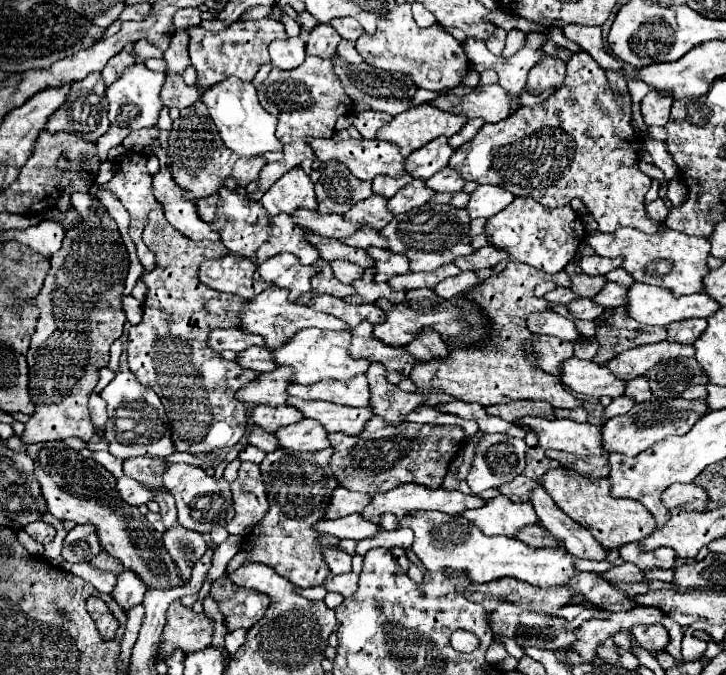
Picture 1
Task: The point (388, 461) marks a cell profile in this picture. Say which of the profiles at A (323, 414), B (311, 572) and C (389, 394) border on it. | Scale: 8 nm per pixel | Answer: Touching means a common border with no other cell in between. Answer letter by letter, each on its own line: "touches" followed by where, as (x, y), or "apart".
A: touches (349, 434)
B: touches (330, 467)
C: touches (385, 422)

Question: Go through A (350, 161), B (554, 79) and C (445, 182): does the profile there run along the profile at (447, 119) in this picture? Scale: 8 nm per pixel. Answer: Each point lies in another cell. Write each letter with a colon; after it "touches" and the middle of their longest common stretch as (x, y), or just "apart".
A: touches (392, 144)
B: apart
C: apart

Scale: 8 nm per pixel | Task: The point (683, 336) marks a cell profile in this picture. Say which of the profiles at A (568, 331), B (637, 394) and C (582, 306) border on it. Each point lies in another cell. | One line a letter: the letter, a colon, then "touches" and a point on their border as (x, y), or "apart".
A: apart
B: apart
C: apart

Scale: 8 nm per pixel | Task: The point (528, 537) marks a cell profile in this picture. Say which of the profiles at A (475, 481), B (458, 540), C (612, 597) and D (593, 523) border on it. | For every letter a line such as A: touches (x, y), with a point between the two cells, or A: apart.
A: apart
B: touches (534, 547)
C: apart
D: apart

